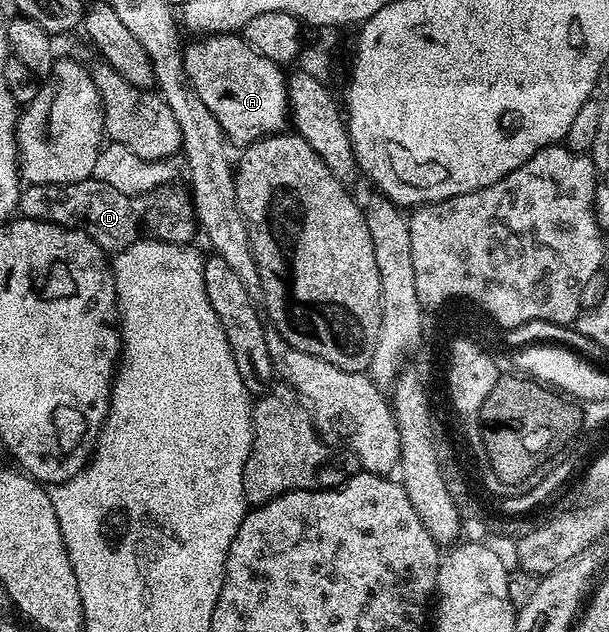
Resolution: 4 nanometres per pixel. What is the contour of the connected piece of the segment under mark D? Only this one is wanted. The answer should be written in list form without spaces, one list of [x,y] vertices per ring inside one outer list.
[[[95,177],[84,178],[81,182],[66,186],[29,184],[21,191],[19,214],[22,218],[34,218],[40,222],[54,222],[60,226],[80,228],[106,252],[127,249],[146,231],[158,240],[178,244],[192,243],[194,241],[192,238],[198,237],[199,227],[190,191],[182,188],[176,194],[171,189],[173,188],[160,188],[152,193],[124,194]]]

